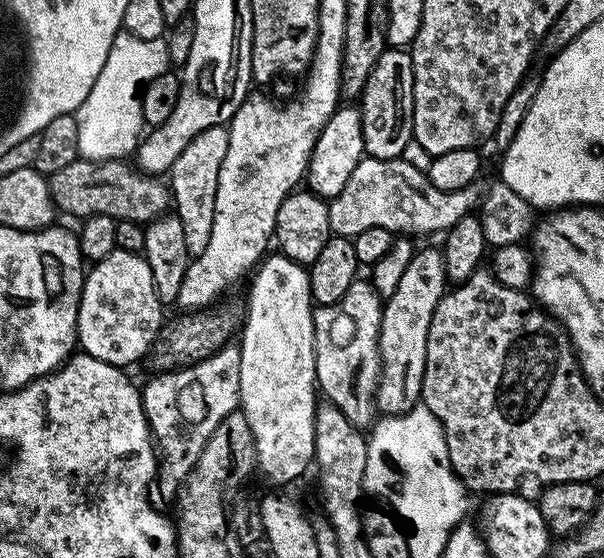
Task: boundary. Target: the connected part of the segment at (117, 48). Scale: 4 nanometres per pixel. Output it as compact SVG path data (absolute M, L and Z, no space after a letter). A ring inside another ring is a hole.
M123 30L116 35L98 82L90 86L90 94L86 94L82 106L74 113L78 122L78 150L83 159L123 160L135 153L146 128L140 94L145 84L169 68L167 39L136 38Z

